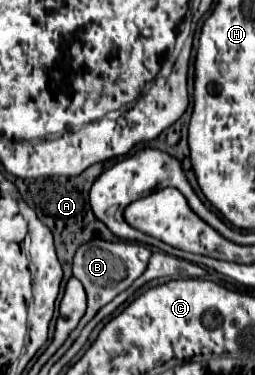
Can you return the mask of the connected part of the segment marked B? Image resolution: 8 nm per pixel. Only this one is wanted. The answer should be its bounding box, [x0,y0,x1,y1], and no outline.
[62,238,152,350]

